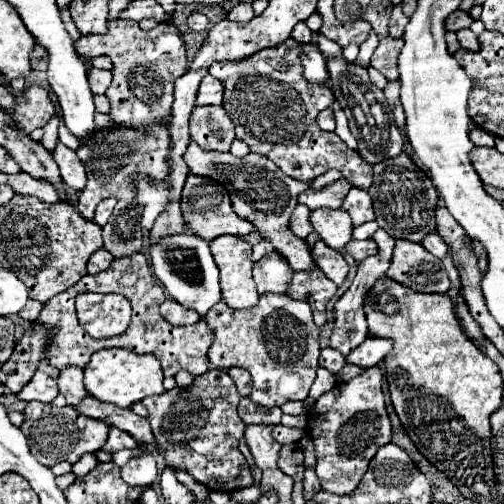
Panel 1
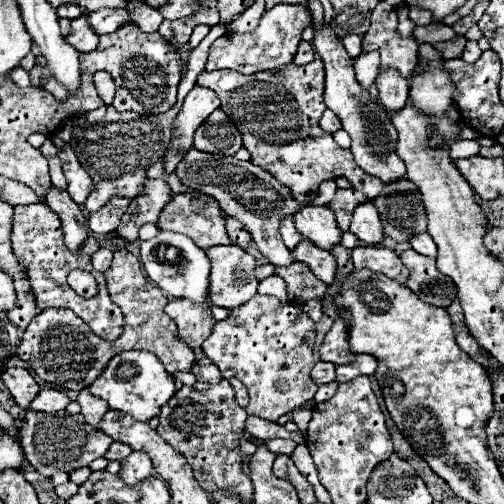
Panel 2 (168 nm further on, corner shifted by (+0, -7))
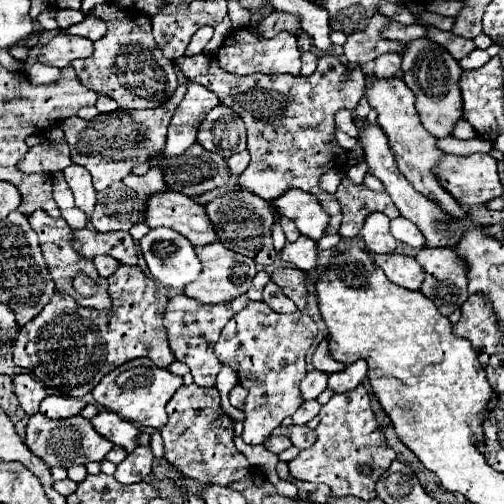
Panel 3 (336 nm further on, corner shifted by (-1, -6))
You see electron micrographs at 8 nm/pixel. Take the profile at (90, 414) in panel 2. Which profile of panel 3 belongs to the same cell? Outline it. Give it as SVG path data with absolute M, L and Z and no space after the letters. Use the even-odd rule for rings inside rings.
M99 409L99 413L91 419L91 425L97 429L97 433L111 439L111 443L125 447L125 451L129 451L129 453L137 447L137 443L133 443L133 439L137 439L139 429L133 423L121 419L113 411Z

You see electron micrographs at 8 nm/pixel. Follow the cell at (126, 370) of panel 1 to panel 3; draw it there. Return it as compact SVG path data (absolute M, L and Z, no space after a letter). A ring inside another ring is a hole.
M139 357L139 359L131 359L129 363L123 363L121 367L105 375L99 381L99 385L93 389L93 397L101 407L121 415L123 419L129 419L141 427L161 429L167 423L165 405L181 385L183 385L181 377L173 375L169 369L157 367L147 357Z

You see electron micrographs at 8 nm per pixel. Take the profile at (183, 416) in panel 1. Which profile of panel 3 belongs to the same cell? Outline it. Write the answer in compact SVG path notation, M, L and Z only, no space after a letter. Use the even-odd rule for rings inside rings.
M183 385L167 403L169 421L161 429L165 443L165 457L173 463L181 473L191 479L197 479L203 485L229 485L233 481L243 479L251 465L247 457L237 451L233 443L233 419L225 415L221 409L221 397L217 387L197 387Z

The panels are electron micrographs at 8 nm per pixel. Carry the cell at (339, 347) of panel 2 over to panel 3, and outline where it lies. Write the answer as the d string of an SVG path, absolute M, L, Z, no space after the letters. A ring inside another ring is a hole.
M323 339L323 341L317 345L317 349L315 349L315 353L313 353L313 365L315 365L315 369L325 371L325 373L329 373L329 375L345 369L343 363L339 363L339 361L333 359L333 355L331 355L331 351L329 351L329 341L327 341L327 339Z

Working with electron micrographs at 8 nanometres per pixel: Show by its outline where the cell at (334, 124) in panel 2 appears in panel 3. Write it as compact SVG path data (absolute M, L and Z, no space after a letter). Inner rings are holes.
M347 109L337 111L337 115L335 115L335 127L341 129L343 133L351 135L351 137L357 137L357 127L353 125L353 115Z

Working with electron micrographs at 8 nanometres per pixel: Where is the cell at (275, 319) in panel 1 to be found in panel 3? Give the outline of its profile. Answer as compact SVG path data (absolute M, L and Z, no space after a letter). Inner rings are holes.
M249 301L245 309L235 313L235 317L221 331L215 343L217 359L235 369L239 383L249 391L245 403L243 421L243 441L249 445L265 443L275 427L281 425L285 417L291 417L303 403L299 385L307 375L305 355L317 337L315 321L301 313L277 313L267 307L265 301Z

